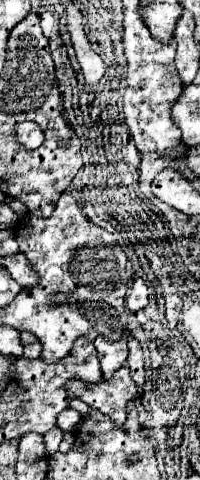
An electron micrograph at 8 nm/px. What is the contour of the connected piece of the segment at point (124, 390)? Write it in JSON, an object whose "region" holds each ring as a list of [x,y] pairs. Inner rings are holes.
{"region":[[[121,367],[111,381],[103,379],[103,383],[91,387],[75,379],[67,387],[89,407],[109,415],[117,425],[123,425],[127,421],[127,403],[139,397],[139,387],[133,383],[127,367]]]}

